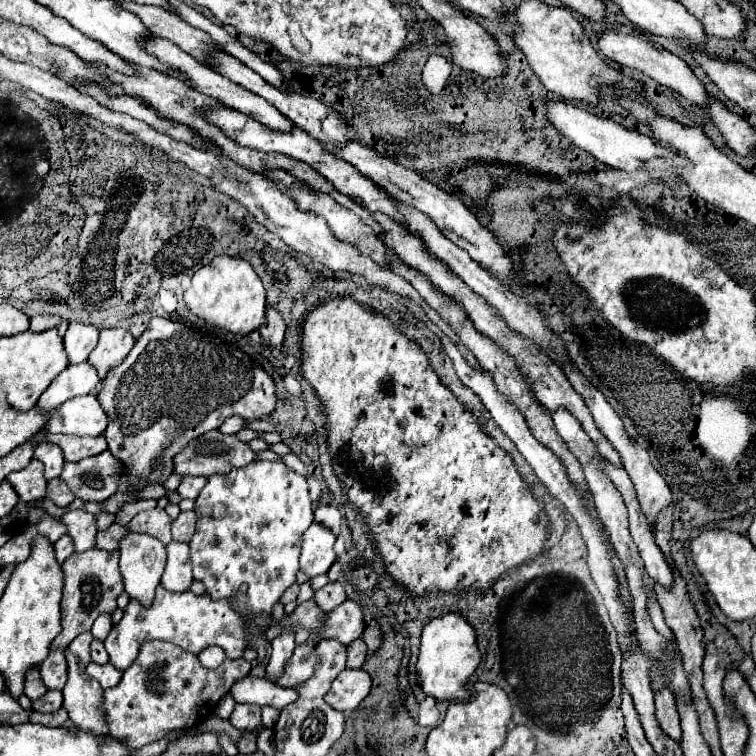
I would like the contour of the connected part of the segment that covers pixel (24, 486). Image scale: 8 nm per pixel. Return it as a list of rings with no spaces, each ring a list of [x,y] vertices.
[[[32,459],[28,467],[14,471],[6,477],[22,501],[32,503],[46,495],[46,479],[44,479],[44,465],[40,465],[38,459]]]

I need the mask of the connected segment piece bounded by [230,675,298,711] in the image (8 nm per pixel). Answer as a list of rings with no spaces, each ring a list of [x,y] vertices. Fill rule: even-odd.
[[[246,675],[244,679],[236,681],[236,685],[232,687],[232,697],[236,699],[236,703],[252,703],[252,705],[272,705],[274,709],[284,709],[288,703],[296,701],[298,693],[294,689],[286,689],[280,687],[276,683],[266,681],[264,677],[250,677]]]

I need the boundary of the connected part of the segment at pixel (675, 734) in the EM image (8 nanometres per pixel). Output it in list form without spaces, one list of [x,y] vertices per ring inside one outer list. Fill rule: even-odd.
[[[664,689],[656,693],[654,701],[656,701],[656,717],[658,717],[660,727],[664,729],[668,737],[680,743],[680,719],[678,719],[676,705],[674,705],[674,693],[670,689]]]

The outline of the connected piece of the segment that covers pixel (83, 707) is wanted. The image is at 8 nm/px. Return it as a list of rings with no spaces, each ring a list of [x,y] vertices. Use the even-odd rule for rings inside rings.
[[[66,649],[68,659],[68,681],[62,689],[64,693],[64,709],[68,711],[72,723],[78,729],[86,729],[94,735],[110,735],[104,713],[100,713],[100,703],[104,689],[100,683],[84,673],[84,665]]]

